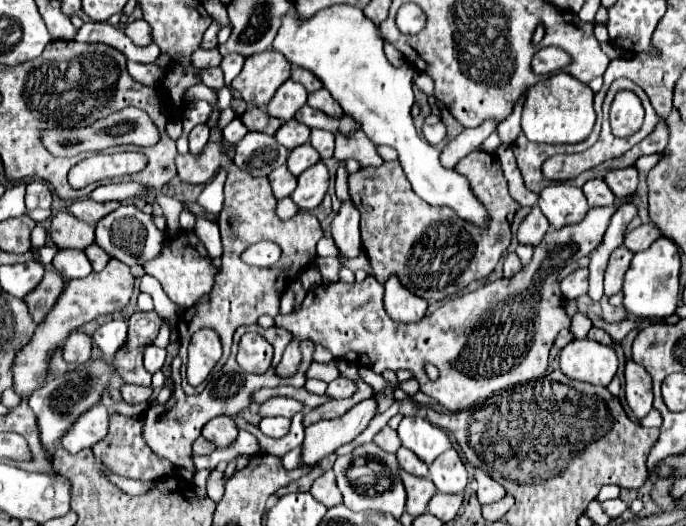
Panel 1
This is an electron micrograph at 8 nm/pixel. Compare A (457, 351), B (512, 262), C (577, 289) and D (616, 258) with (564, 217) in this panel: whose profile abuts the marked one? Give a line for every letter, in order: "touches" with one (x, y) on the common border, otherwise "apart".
A: touches (572, 224)
B: apart
C: apart
D: apart

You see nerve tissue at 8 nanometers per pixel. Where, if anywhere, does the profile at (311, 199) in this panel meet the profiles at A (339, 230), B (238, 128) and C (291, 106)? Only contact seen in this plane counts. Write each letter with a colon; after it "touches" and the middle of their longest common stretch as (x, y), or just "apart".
A: apart
B: apart
C: apart

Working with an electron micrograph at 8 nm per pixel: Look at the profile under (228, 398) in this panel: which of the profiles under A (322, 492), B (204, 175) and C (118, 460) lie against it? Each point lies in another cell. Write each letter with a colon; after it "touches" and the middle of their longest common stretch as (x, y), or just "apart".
A: apart
B: touches (216, 370)
C: touches (153, 450)

